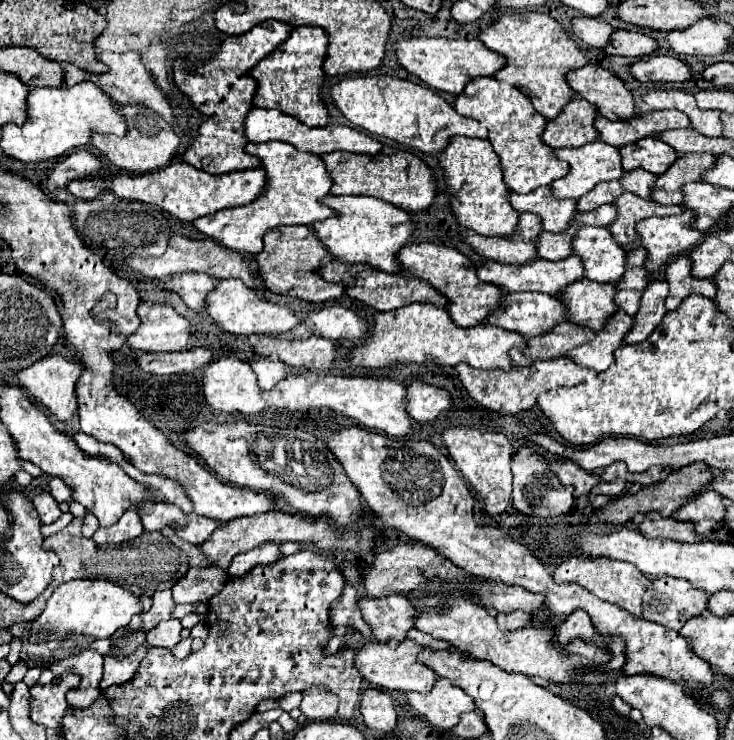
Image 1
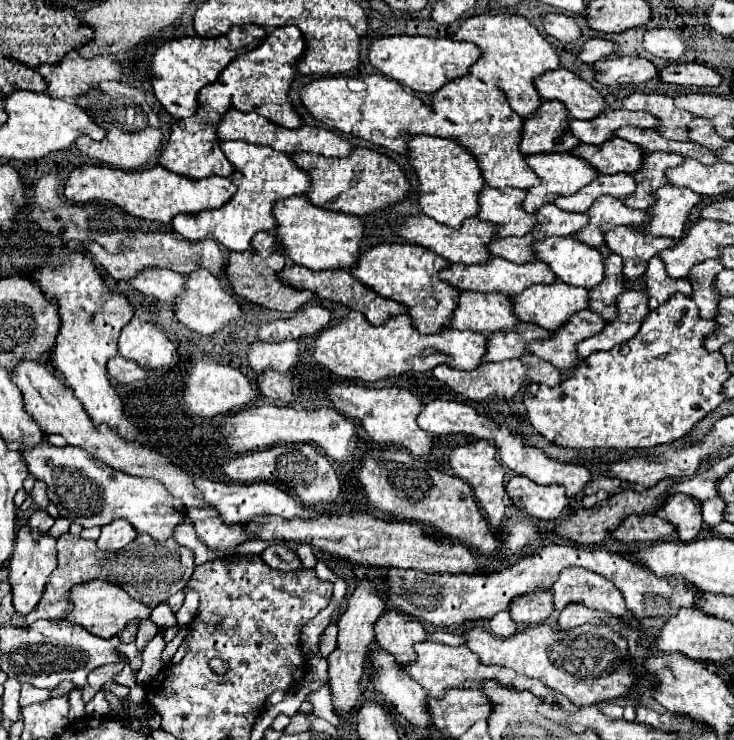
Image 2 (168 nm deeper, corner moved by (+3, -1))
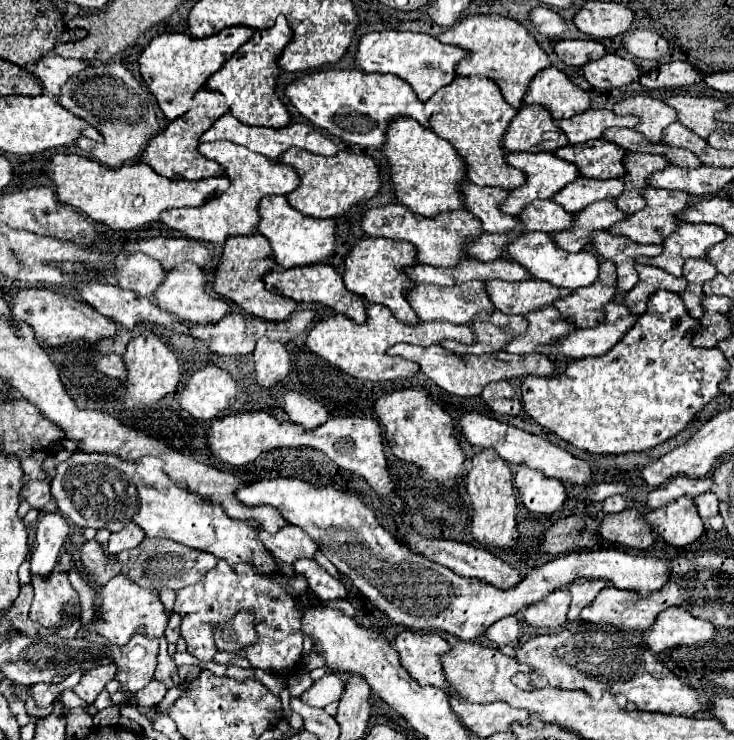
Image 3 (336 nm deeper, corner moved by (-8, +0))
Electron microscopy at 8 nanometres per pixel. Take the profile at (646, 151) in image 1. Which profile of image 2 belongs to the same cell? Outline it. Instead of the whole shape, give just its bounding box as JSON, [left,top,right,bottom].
[570,137,644,175]

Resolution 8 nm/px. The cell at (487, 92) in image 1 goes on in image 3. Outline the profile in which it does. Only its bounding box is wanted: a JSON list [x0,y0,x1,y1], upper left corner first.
[425,76,527,190]

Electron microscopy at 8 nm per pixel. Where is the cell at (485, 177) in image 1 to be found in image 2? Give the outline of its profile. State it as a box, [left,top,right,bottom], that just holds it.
[408,135,484,229]

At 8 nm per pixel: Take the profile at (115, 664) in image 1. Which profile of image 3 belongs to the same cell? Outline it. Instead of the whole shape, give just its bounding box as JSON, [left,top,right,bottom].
[73,664,117,704]

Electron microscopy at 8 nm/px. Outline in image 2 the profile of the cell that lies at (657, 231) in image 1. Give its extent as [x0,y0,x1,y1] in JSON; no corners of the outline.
[604,227,676,281]

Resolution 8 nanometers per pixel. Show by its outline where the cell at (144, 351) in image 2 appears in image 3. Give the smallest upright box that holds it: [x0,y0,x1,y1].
[123,330,181,410]

